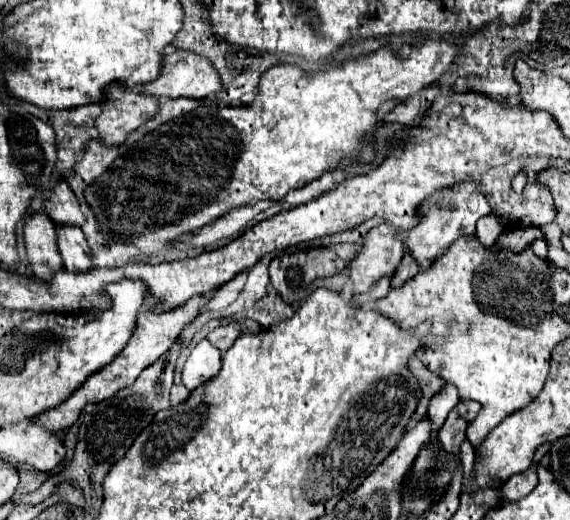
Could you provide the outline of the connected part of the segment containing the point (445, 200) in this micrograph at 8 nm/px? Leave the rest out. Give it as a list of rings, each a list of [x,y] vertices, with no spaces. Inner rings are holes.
[[[464,181],[450,189],[442,189],[440,193],[436,193],[434,197],[430,197],[430,201],[426,201],[422,205],[422,221],[406,237],[408,253],[412,253],[414,259],[418,259],[420,267],[426,269],[426,267],[430,267],[430,263],[434,259],[442,257],[456,239],[472,237],[476,233],[476,221],[490,213],[492,213],[492,207],[490,207],[486,195],[480,193],[480,183]]]

